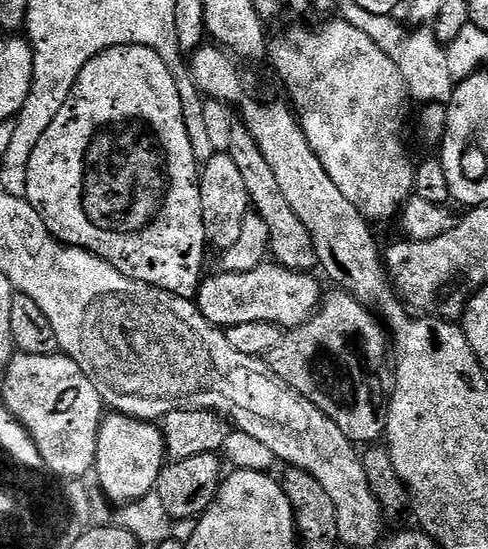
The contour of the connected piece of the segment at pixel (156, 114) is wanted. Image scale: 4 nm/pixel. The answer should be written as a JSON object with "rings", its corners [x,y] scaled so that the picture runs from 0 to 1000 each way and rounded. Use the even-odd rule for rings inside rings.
{"rings":[[[291,80],[217,89],[193,102],[168,126],[168,133],[160,133],[160,148],[143,177],[135,177],[135,191],[119,199],[119,213],[111,213],[102,235],[86,242],[78,266],[61,286],[61,308],[53,308],[53,361],[61,375],[86,395],[94,417],[121,443],[135,443],[143,450],[166,450],[170,457],[199,464],[203,472],[217,474],[225,485],[275,512],[291,512],[309,523],[328,523],[359,537],[400,539],[420,499],[418,455],[428,455],[430,450],[422,410],[414,403],[406,302],[389,268],[389,251],[381,242],[381,222],[375,220],[371,179],[365,177],[363,157],[357,155],[357,146],[340,126],[338,111],[332,111],[332,104],[316,89],[299,87]]]}

